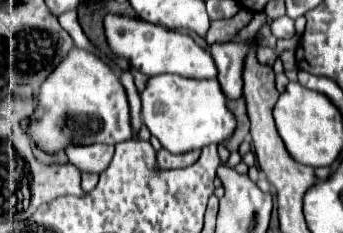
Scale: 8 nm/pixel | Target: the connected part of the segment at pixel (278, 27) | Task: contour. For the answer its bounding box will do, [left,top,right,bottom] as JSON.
[270,16,296,38]

